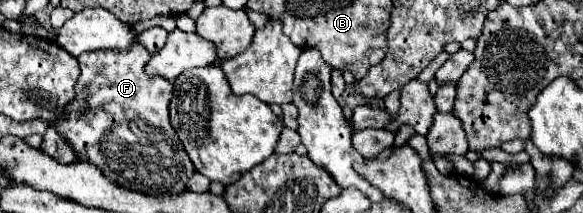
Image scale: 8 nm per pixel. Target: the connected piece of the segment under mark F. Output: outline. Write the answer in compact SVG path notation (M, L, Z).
M139 42L129 50L81 54L75 100L65 106L63 116L53 122L53 128L75 148L77 160L89 160L105 172L105 178L121 188L149 196L183 194L187 192L187 178L197 170L169 122L173 84L145 74L143 68L149 58L151 54Z

